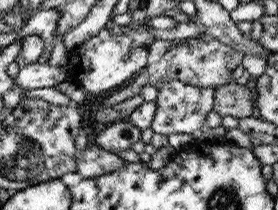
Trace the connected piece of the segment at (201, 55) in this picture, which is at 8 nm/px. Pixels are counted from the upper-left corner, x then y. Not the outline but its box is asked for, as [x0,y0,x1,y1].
[102,34,243,110]

